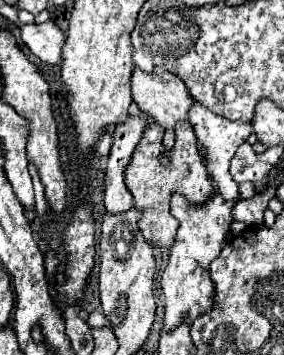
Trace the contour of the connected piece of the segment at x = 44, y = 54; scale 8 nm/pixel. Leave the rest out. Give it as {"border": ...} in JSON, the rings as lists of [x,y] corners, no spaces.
{"border":[[[50,19],[46,23],[32,23],[22,25],[22,41],[24,45],[44,63],[56,65],[62,59],[62,45],[64,45],[64,33],[62,29]]]}

